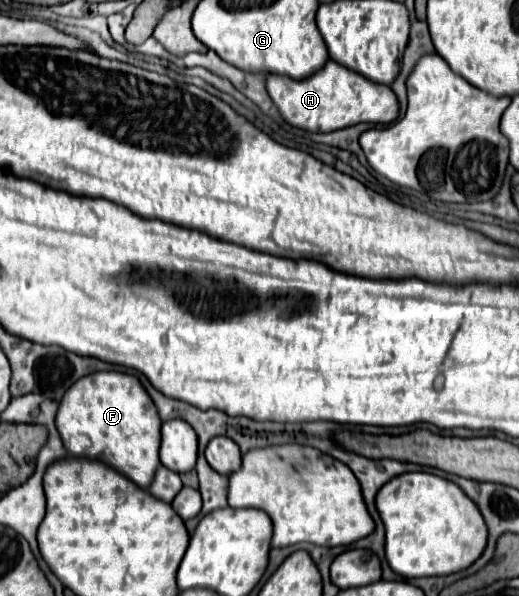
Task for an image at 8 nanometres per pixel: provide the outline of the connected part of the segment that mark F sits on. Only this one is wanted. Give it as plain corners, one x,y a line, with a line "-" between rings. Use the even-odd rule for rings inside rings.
94,372
80,378
64,394
56,428
72,456
100,460
140,488
148,488
160,466
160,416
136,376
124,372

